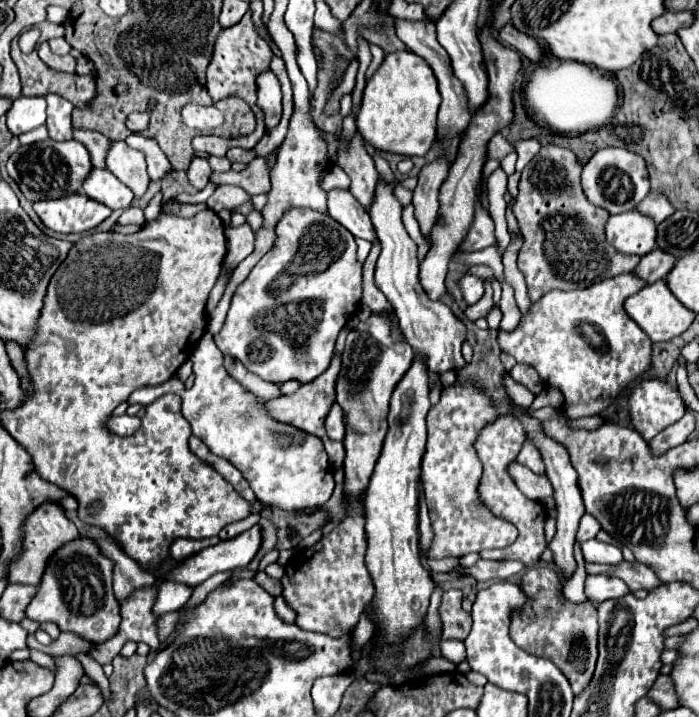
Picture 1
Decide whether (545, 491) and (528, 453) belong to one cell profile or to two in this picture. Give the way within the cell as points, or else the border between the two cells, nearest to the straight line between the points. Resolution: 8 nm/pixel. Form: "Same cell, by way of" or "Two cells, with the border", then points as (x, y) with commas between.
Two cells, with the border (516, 462), (520, 463), (521, 465), (524, 465), (525, 467), (528, 467), (533, 473), (536, 473), (537, 475), (544, 474)

